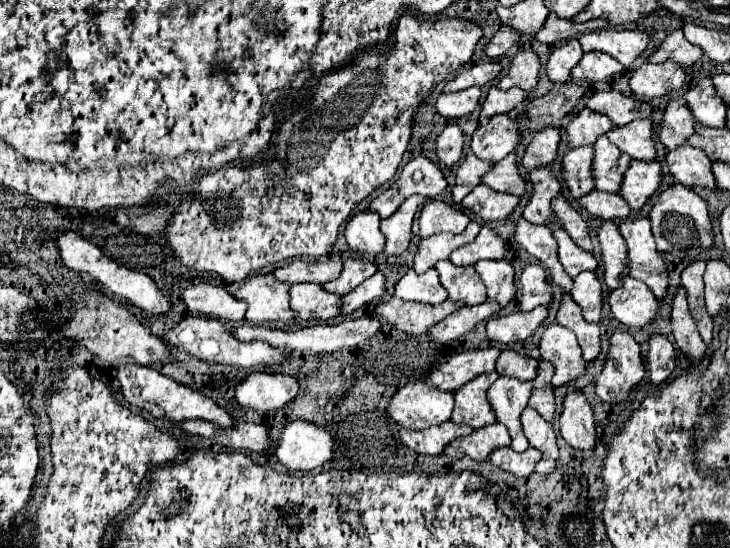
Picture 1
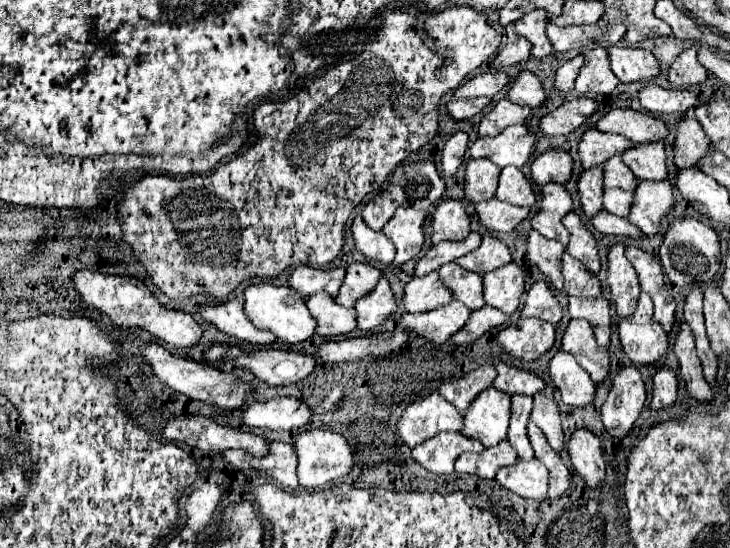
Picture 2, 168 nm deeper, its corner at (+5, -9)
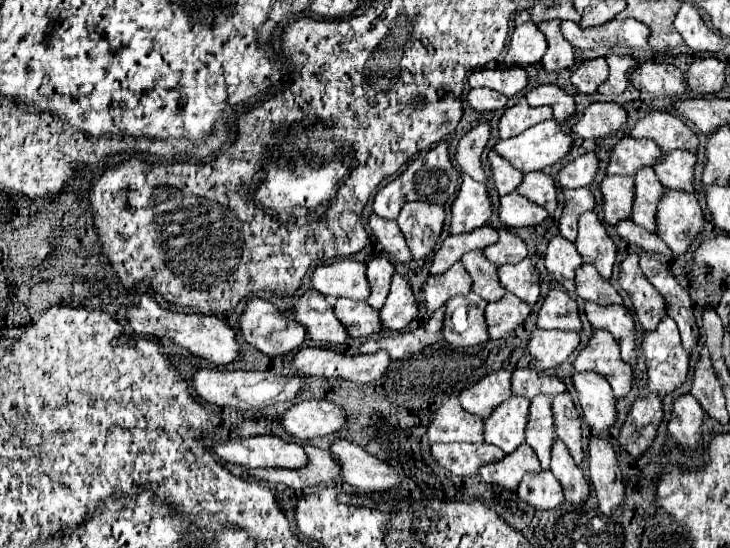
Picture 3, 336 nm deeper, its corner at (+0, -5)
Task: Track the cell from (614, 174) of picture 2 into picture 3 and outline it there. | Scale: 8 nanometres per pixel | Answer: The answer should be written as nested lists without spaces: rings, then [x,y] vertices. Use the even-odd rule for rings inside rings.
[[[644,168],[642,172],[638,172],[638,176],[634,180],[636,180],[636,188],[634,188],[636,202],[634,202],[632,220],[638,226],[646,228],[648,232],[658,232],[656,212],[658,212],[658,202],[666,190],[652,168]]]

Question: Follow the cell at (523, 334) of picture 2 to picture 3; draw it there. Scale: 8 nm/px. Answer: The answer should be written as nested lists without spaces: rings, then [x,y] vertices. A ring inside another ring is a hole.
[[[536,328],[532,332],[528,350],[538,370],[550,370],[566,362],[568,356],[578,348],[578,344],[580,344],[580,336],[576,332]]]

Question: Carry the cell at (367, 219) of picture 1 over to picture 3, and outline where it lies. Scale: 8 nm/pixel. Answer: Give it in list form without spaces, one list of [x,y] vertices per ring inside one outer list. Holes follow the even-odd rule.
[[[372,214],[370,220],[368,220],[368,224],[370,224],[370,230],[372,230],[376,242],[388,254],[392,254],[394,258],[398,258],[400,262],[410,262],[412,260],[412,254],[408,250],[408,244],[404,240],[404,234],[400,232],[400,228],[398,228],[396,222],[384,220],[384,218]]]

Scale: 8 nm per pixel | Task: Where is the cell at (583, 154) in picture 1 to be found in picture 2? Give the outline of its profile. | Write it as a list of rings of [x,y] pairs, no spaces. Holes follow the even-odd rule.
[[[601,166],[581,170],[579,180],[577,180],[577,192],[581,196],[581,206],[583,206],[585,216],[593,216],[593,212],[603,210],[601,184],[603,184]]]

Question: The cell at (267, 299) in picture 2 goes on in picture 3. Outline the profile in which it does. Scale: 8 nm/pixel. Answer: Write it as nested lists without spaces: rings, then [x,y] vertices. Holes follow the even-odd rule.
[[[308,290],[296,304],[294,320],[298,320],[312,340],[324,344],[346,344],[348,332],[334,316],[334,304],[330,298],[316,290]]]

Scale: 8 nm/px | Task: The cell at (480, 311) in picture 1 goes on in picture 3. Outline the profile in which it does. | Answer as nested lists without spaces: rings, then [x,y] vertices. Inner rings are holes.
[[[510,292],[502,300],[488,304],[486,322],[488,322],[490,338],[498,340],[498,338],[508,336],[518,326],[524,324],[524,320],[530,316],[530,312],[532,312],[532,306]]]

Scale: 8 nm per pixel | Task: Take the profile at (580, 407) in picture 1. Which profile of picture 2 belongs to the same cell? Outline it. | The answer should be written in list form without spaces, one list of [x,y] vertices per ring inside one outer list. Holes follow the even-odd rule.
[[[585,428],[575,430],[569,438],[567,450],[573,468],[591,488],[597,488],[605,478],[605,460],[599,438]]]

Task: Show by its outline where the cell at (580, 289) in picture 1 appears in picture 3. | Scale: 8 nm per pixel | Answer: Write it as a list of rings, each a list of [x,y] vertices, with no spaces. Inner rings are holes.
[[[586,302],[584,312],[592,326],[600,330],[608,330],[614,336],[614,340],[620,344],[622,360],[634,368],[638,362],[638,352],[636,352],[636,328],[632,314],[618,304],[598,306],[594,302]]]

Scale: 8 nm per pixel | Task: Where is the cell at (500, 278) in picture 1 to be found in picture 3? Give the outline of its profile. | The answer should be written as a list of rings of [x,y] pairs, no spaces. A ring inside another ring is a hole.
[[[530,258],[518,264],[504,264],[498,268],[498,276],[502,286],[516,294],[518,298],[526,300],[528,304],[536,304],[540,298],[540,274]]]

